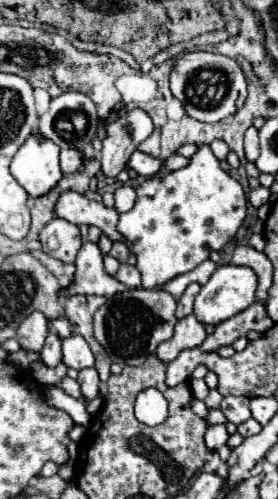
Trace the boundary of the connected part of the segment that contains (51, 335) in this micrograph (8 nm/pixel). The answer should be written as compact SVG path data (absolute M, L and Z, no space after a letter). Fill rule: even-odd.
M50 330L48 332L48 336L46 336L46 344L44 344L44 348L42 348L42 362L46 364L46 366L56 366L60 360L62 360L62 352L60 352L60 336L54 332L54 330Z

